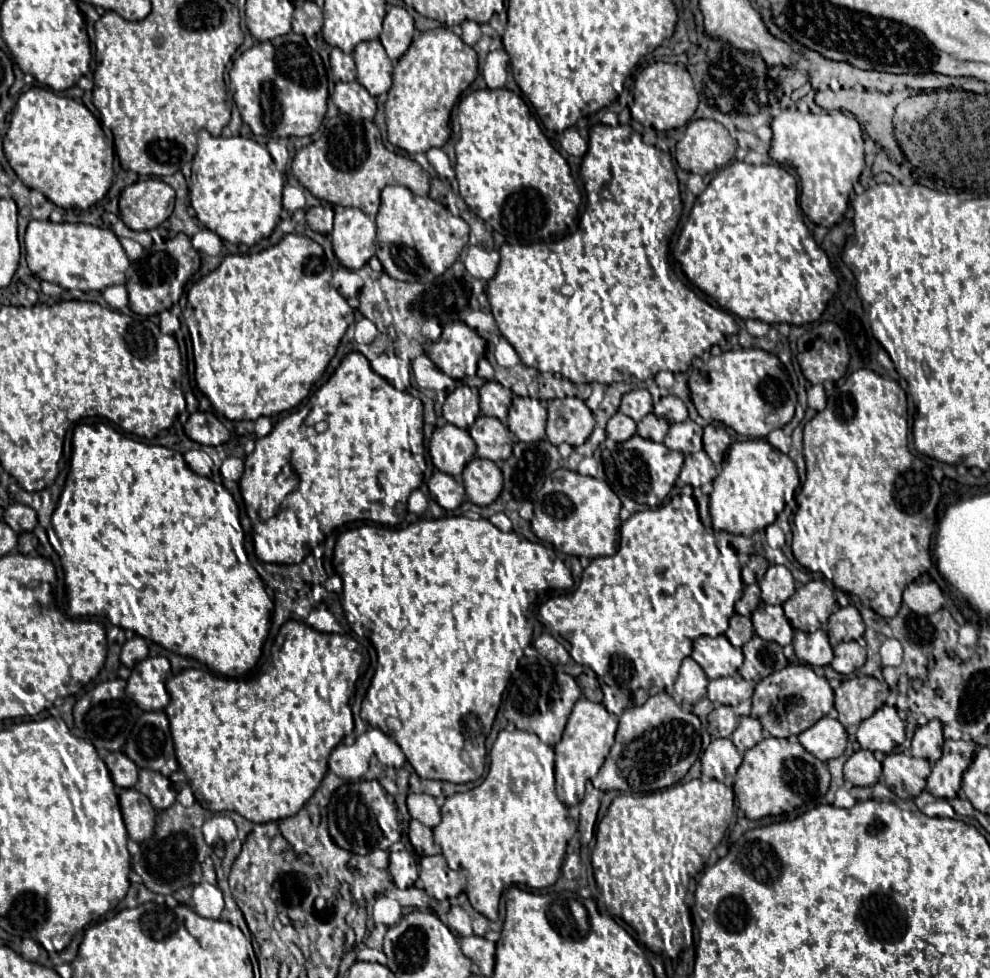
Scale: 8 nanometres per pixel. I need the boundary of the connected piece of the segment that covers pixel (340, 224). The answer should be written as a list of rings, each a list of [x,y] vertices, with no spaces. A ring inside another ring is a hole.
[[[334,206],[334,214],[334,254],[346,268],[358,270],[368,264],[376,252],[376,224],[358,208]]]

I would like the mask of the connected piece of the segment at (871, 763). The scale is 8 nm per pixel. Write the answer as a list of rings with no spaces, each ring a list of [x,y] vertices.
[[[870,750],[854,752],[844,764],[844,778],[852,786],[872,786],[882,776],[882,764]]]

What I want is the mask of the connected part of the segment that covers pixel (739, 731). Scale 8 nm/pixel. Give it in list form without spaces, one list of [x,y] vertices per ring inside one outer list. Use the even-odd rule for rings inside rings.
[[[742,716],[740,718],[740,726],[736,728],[736,732],[732,734],[730,740],[734,742],[734,746],[742,754],[744,750],[756,746],[762,738],[764,738],[764,730],[762,730],[760,720],[752,718],[752,716]]]

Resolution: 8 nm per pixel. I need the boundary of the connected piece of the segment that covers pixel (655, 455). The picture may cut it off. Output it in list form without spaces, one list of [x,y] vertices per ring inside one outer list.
[[[636,434],[630,440],[616,444],[614,450],[604,450],[602,460],[604,460],[608,484],[618,496],[628,496],[638,504],[646,504],[646,506],[654,508],[654,506],[662,504],[662,500],[672,490],[672,486],[680,474],[684,456],[680,452],[666,448],[664,444],[646,440]]]

